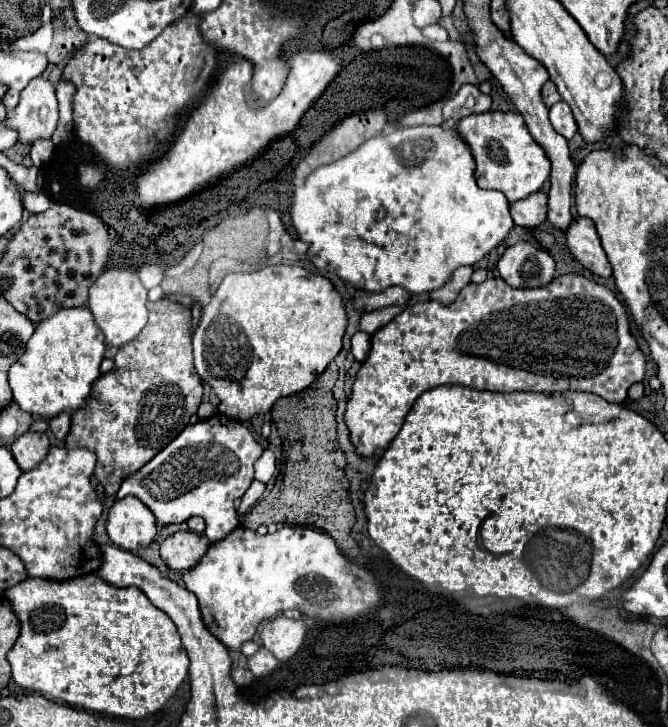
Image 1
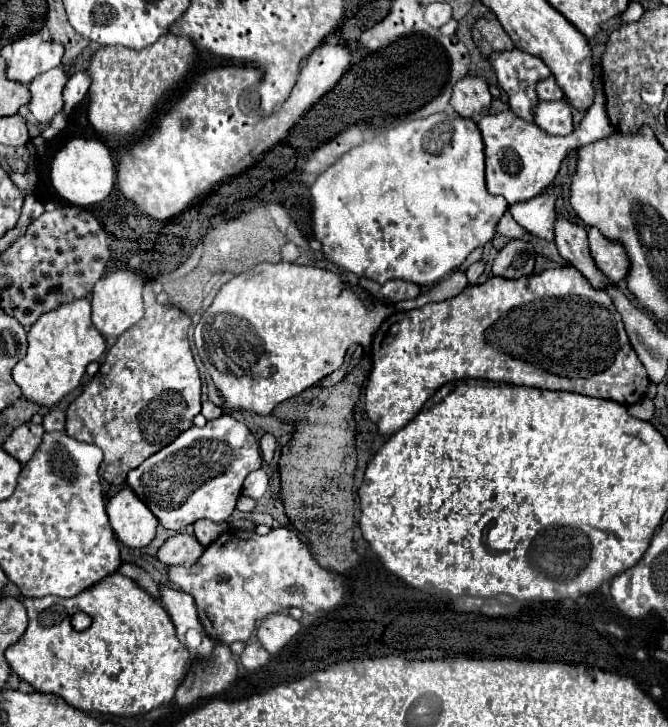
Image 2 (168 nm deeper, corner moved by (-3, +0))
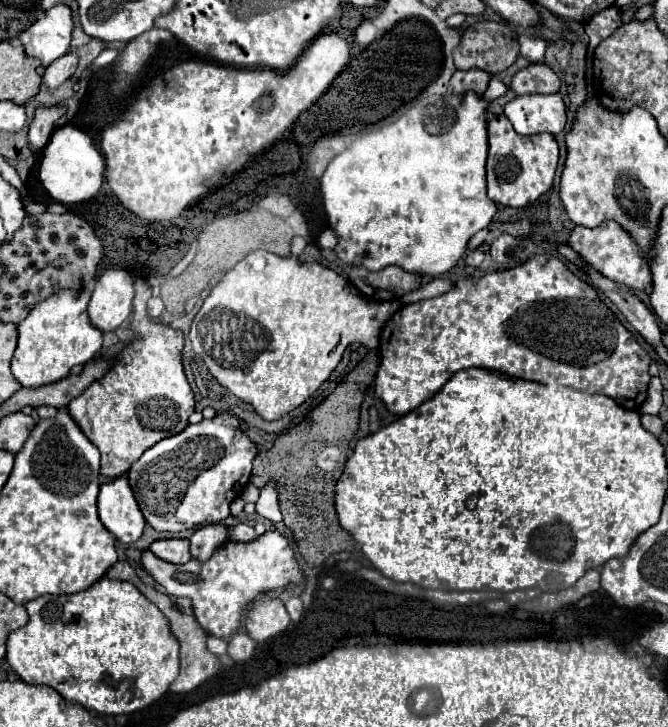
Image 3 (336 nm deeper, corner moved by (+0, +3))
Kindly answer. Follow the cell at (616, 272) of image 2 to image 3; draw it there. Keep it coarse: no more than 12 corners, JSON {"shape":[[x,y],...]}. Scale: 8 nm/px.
{"shape":[[616,222],[576,226],[568,244],[600,274],[652,284],[636,242]]}

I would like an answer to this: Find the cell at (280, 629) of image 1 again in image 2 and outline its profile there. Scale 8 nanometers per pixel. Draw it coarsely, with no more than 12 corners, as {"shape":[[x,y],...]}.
{"shape":[[287,613],[261,621],[257,639],[279,653],[301,629]]}

